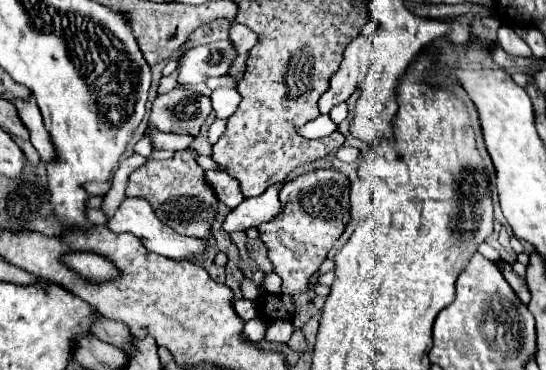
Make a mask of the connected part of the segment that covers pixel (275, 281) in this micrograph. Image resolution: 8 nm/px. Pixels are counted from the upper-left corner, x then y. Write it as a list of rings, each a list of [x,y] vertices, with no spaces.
[[[266,273],[264,281],[262,281],[262,287],[264,287],[266,291],[270,291],[270,293],[276,293],[276,295],[282,295],[282,289],[280,289],[280,285],[282,285],[282,279],[280,279],[276,273]]]

